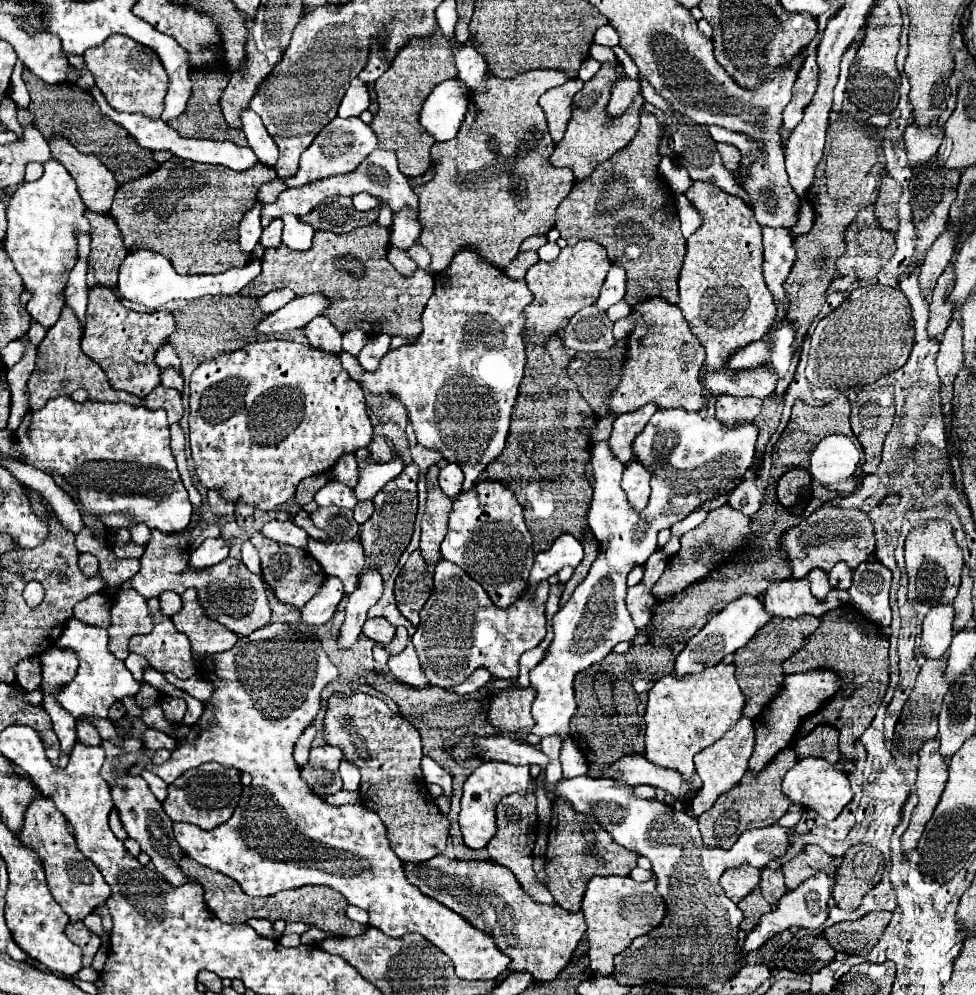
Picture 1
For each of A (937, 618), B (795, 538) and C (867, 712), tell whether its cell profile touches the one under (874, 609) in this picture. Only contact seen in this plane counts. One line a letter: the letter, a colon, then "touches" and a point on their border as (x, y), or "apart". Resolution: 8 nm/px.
A: apart
B: touches (859, 563)
C: touches (864, 616)

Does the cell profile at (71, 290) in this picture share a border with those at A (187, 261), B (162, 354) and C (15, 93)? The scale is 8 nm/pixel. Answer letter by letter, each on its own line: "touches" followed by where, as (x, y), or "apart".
A: apart
B: apart
C: apart

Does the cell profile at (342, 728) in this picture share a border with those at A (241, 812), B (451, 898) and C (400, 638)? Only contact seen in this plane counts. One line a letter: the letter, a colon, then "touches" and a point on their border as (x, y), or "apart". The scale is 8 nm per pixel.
A: touches (385, 828)
B: touches (422, 860)
C: apart

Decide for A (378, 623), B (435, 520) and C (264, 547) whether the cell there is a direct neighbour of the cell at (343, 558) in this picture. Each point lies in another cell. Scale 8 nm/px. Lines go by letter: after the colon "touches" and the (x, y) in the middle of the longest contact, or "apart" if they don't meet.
A: apart
B: apart
C: touches (317, 562)

